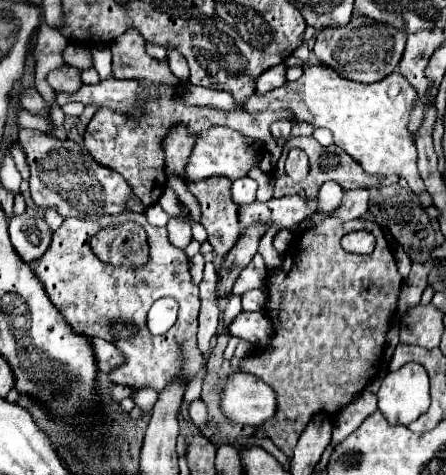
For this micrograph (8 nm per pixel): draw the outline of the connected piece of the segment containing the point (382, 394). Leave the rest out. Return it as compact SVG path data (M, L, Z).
M406 363L384 377L378 389L378 409L390 423L408 425L428 407L428 373L420 363Z

